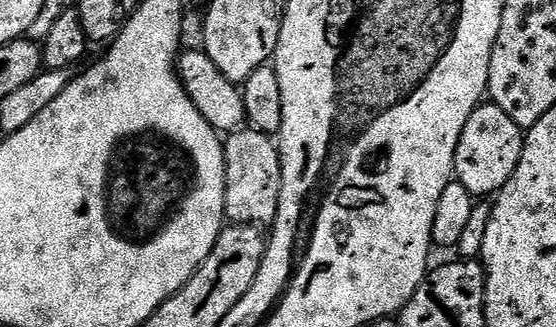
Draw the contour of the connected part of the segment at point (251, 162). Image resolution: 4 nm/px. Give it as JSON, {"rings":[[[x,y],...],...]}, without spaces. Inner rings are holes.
{"rings":[[[242,127],[224,138],[225,146],[225,220],[235,225],[272,226],[279,211],[279,195],[283,187],[281,151],[278,142],[268,133]]]}

